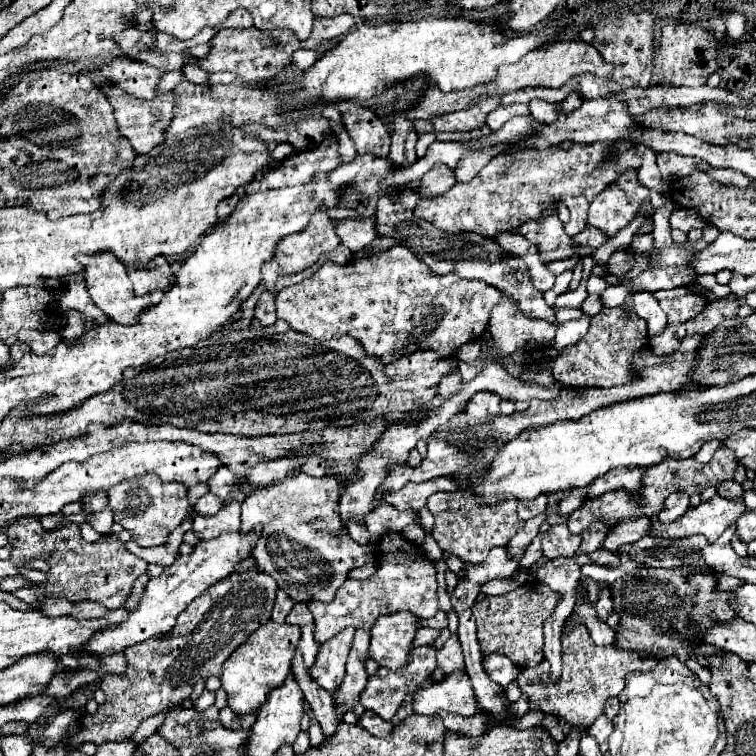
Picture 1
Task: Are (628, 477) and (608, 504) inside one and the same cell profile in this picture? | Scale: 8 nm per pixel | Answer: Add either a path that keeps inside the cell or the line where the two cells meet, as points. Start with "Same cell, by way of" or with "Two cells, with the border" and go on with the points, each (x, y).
Two cells, with the border (584, 501), (591, 500), (592, 498), (601, 498), (602, 494), (619, 489), (626, 489), (632, 494), (639, 494), (639, 491), (642, 489), (641, 467)

